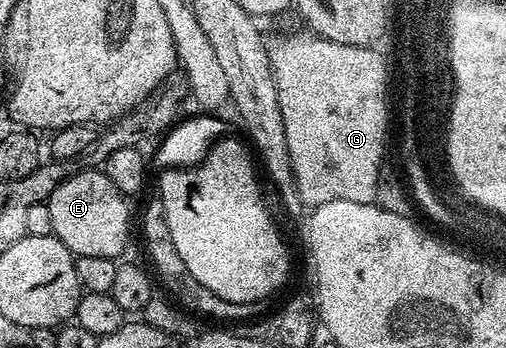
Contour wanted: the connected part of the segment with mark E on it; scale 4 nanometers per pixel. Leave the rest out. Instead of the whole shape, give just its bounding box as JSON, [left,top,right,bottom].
[48,168,130,258]

